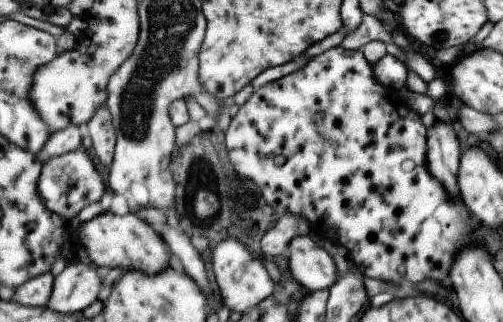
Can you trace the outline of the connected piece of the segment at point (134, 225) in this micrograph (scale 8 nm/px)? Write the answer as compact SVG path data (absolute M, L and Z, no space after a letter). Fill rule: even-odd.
M110 211L97 214L84 222L79 227L79 239L87 252L91 262L102 271L114 267L132 271L142 269L150 277L164 273L164 269L170 269L169 247L164 246L164 239L160 233L150 227L147 221L142 221L138 214L129 212L125 216L110 213Z

